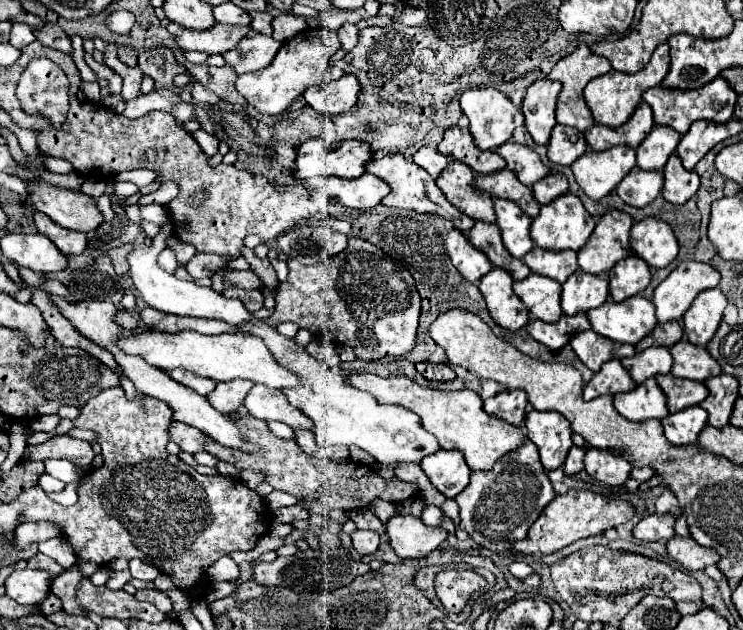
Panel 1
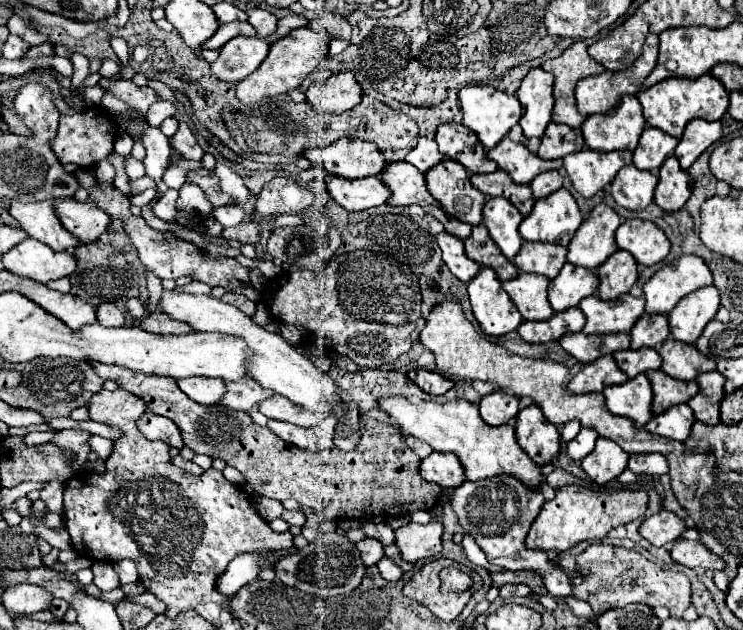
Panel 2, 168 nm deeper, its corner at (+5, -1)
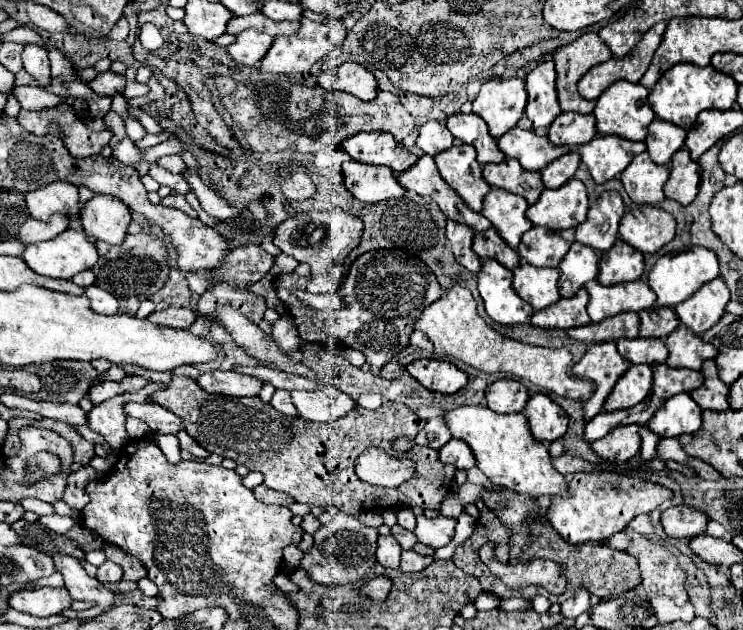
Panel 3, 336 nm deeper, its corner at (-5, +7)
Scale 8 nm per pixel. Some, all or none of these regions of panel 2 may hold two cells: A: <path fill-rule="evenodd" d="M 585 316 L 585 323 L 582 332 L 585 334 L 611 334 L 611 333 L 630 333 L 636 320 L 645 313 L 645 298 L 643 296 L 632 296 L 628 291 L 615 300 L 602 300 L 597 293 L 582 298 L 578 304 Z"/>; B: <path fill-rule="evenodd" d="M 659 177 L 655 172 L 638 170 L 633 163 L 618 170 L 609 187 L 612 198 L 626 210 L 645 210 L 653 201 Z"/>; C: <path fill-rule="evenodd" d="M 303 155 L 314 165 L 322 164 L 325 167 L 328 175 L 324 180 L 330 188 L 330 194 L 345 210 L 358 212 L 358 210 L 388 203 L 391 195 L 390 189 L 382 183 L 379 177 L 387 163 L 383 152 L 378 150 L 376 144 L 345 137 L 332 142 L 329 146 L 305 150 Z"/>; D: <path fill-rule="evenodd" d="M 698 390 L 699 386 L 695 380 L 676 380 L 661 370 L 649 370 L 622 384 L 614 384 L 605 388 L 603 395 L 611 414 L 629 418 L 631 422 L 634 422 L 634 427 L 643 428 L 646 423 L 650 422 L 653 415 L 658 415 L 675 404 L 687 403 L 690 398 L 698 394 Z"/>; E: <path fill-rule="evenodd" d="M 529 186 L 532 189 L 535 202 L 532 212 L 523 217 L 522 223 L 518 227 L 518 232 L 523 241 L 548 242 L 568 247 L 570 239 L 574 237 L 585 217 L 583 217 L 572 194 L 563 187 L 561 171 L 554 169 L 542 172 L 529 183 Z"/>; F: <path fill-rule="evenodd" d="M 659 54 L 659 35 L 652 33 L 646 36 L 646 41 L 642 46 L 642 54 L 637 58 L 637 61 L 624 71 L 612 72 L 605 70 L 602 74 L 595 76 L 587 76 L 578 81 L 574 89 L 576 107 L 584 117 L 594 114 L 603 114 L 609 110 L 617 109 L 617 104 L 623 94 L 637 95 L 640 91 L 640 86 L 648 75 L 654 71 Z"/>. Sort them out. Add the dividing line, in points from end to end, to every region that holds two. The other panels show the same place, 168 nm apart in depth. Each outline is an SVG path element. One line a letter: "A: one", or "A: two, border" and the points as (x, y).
A: one
B: one
C: two, border (328, 175), (332, 174), (349, 178), (370, 175), (378, 176)
D: two, border (645, 373), (651, 388), (650, 411), (653, 414)
E: two, border (562, 187), (548, 194), (535, 199)
F: one

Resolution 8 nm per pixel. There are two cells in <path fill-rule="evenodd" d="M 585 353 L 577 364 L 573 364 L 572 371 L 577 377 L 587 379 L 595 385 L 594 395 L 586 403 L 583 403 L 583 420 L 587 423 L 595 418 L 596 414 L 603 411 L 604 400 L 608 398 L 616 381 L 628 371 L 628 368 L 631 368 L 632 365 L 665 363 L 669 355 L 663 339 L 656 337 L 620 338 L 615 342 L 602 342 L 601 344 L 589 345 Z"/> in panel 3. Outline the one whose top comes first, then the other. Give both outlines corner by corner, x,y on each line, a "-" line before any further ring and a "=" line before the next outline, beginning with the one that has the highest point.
620,338
616,345
621,356
632,365
652,365
668,360
668,348
660,338
=
616,341
589,345
585,353
577,364
573,364
572,371
595,385
594,395
583,403
583,420
588,423
603,411
604,400
632,364
618,352

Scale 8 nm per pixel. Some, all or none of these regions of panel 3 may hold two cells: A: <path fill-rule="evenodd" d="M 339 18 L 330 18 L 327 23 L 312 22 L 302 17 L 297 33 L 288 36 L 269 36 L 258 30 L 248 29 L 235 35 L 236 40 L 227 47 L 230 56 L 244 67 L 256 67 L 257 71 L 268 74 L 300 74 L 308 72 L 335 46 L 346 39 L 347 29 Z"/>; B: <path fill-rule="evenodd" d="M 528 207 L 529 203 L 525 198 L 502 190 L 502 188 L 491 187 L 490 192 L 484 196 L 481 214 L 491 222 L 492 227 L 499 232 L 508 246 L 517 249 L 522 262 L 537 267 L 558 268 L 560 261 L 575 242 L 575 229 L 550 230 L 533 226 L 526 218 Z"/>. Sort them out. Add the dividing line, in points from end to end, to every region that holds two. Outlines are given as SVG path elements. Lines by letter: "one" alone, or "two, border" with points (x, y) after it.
A: two, border (274, 39), (266, 53), (255, 66)
B: two, border (533, 227), (521, 238), (517, 249)

